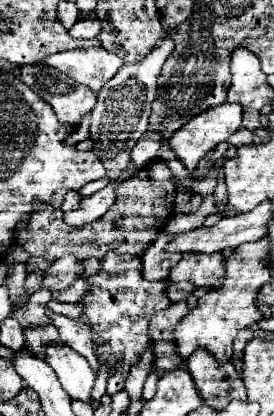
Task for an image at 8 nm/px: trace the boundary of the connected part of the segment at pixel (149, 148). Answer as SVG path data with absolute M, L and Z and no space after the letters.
M145 132L143 138L131 150L131 164L127 170L123 170L123 174L127 174L127 172L133 174L137 168L143 168L147 164L147 160L153 160L157 156L159 146L161 146L159 132Z

